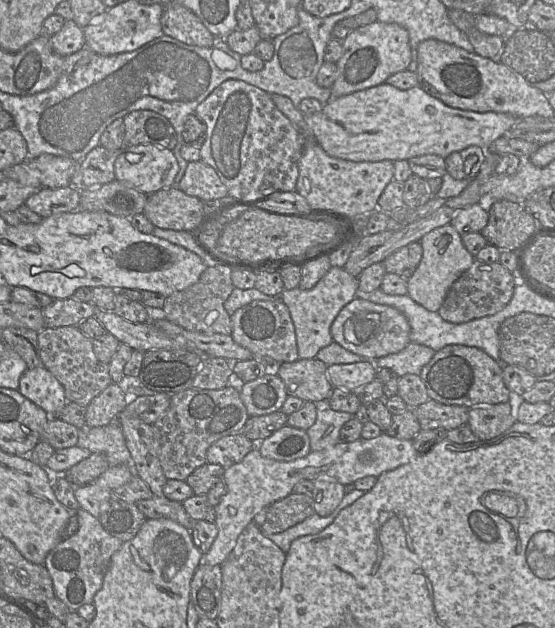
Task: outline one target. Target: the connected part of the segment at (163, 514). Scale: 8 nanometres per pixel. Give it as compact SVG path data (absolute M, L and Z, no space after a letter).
M165 496L144 499L135 503L147 519L166 518L191 529L194 522L181 502L173 501Z

